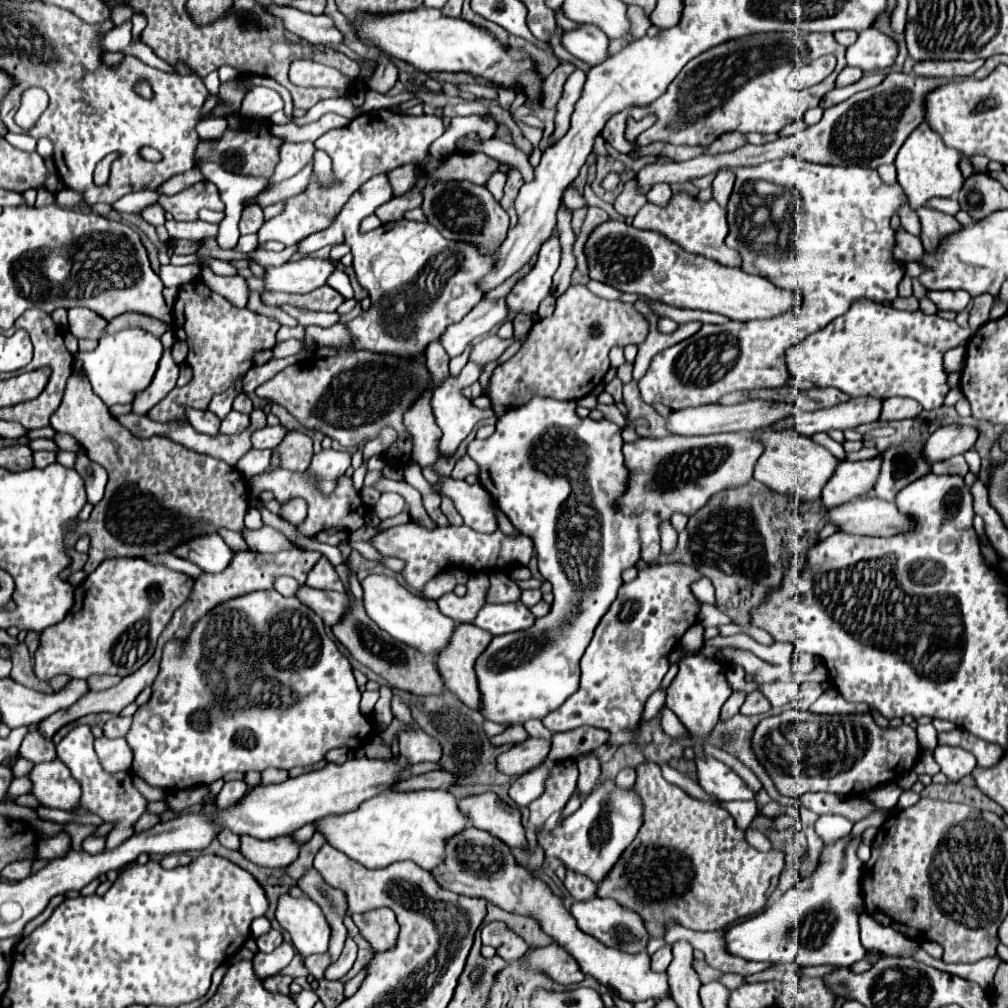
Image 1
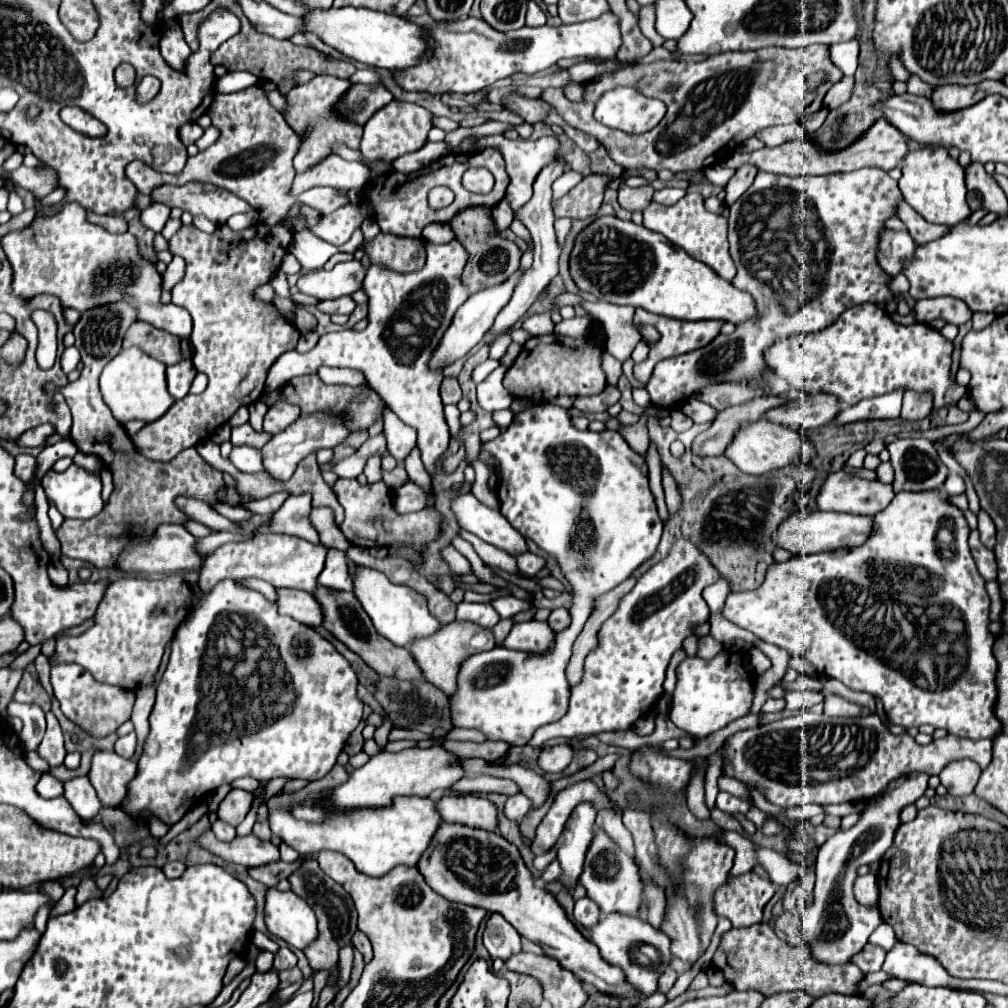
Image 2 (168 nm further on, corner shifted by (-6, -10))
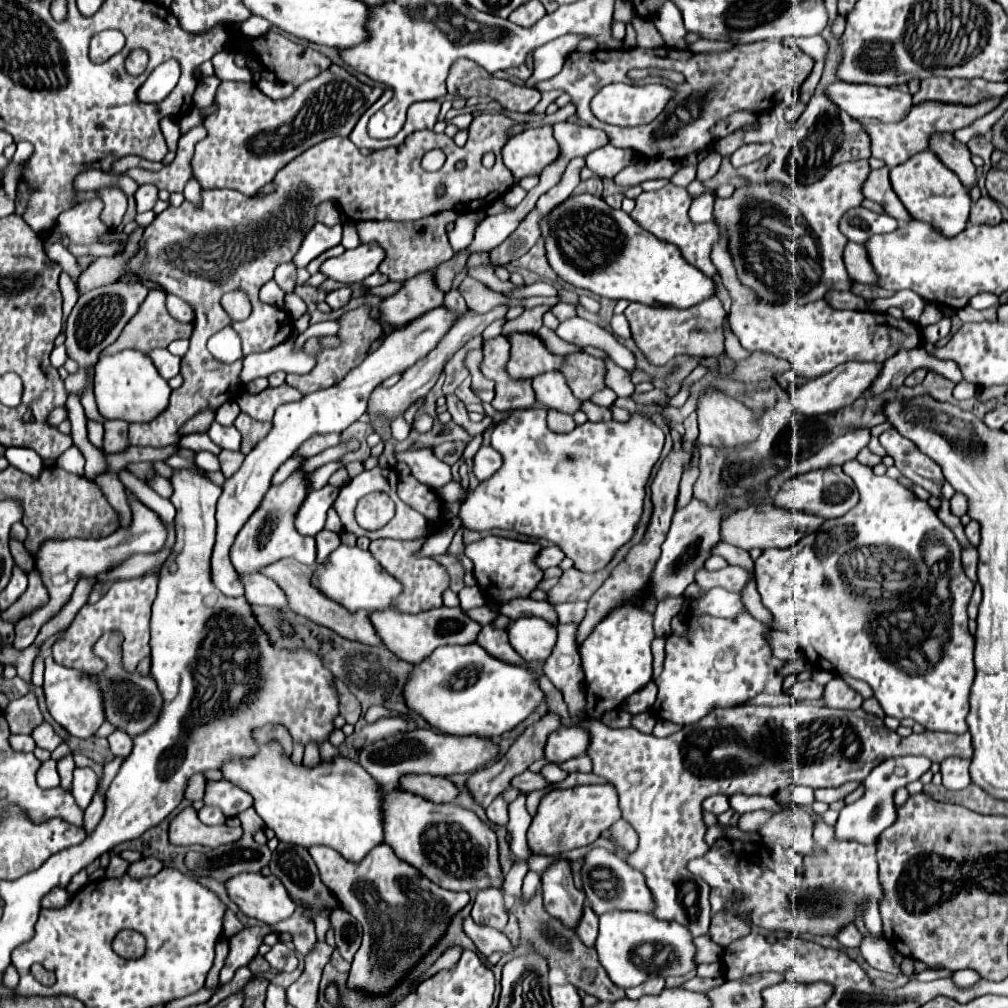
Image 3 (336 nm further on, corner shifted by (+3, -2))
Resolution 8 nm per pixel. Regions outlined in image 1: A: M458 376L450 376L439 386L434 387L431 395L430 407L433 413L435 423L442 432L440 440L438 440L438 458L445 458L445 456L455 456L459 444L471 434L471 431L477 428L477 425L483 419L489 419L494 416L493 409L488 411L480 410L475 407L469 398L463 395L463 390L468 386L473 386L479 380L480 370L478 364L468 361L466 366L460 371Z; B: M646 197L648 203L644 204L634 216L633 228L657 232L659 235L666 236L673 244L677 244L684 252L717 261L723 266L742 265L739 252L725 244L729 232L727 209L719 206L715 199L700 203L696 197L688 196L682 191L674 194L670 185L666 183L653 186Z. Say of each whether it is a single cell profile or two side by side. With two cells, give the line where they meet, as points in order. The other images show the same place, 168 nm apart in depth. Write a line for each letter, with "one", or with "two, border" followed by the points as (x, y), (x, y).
A: one
B: two, border (674, 194), (668, 203), (662, 207), (650, 201), (648, 202)

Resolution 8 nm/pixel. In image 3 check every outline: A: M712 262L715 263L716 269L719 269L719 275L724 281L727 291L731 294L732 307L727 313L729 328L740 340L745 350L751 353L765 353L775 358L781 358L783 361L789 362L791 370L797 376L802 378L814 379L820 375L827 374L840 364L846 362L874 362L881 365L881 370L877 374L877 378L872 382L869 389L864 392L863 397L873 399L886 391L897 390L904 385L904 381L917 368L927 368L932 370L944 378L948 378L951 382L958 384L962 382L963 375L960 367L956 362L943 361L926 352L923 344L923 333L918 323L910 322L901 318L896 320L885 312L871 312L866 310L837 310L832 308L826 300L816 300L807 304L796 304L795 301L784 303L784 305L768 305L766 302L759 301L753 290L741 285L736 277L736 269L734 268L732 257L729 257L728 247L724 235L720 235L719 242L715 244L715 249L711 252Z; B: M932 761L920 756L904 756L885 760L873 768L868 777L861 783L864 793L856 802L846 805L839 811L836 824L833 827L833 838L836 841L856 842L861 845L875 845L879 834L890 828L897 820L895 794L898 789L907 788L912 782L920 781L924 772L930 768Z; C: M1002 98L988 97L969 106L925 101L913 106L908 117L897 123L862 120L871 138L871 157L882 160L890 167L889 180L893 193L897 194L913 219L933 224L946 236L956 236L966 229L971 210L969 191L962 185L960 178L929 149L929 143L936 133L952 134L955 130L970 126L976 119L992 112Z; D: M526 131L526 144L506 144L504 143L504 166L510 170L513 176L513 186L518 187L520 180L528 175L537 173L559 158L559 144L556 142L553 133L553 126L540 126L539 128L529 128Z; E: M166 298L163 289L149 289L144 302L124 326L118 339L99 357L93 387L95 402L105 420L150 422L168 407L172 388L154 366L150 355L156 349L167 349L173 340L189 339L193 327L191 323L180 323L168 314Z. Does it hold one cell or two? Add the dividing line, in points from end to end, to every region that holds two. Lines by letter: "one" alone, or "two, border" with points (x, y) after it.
A: two, border (922, 347), (903, 349), (881, 365)
B: one
C: two, border (928, 149), (921, 149), (904, 161), (890, 167)
D: one
E: two, border (102, 354), (111, 354), (118, 350), (130, 348), (149, 355)

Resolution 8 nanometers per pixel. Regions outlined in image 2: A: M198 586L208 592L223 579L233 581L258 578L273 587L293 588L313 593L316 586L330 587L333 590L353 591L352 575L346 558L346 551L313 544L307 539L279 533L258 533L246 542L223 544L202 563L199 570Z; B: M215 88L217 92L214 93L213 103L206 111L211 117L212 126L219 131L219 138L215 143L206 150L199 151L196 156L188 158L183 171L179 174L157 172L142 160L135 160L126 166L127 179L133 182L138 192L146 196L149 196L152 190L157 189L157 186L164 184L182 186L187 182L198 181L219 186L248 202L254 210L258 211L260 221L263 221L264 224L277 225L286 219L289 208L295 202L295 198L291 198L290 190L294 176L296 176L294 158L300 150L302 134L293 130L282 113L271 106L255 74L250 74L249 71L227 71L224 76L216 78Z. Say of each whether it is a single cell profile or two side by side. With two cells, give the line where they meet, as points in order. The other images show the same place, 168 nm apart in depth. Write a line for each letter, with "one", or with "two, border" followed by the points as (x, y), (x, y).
A: two, border (328, 549), (322, 569), (317, 577), (318, 584)
B: two, border (260, 84), (249, 85), (229, 93), (217, 92)

